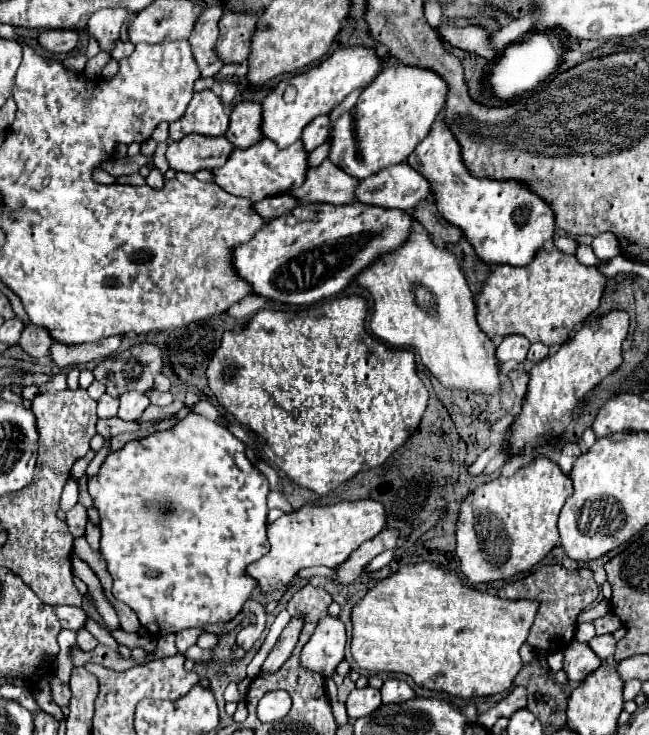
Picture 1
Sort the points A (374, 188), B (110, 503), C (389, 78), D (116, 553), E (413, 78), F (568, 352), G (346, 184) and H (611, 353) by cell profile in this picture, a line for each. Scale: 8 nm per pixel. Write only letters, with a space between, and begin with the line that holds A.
A
B D
C E
F H
G

